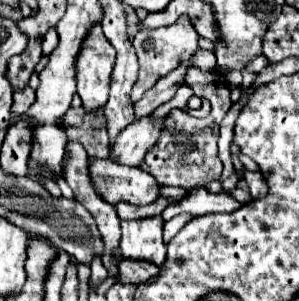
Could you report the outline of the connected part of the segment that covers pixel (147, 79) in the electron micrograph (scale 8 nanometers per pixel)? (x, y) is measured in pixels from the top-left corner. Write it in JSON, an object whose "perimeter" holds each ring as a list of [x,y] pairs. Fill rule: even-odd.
{"perimeter":[[[180,17],[170,27],[138,31],[132,43],[134,43],[136,55],[138,55],[138,63],[140,63],[138,81],[136,81],[134,89],[132,89],[132,99],[138,101],[142,97],[142,93],[146,93],[150,87],[154,87],[160,77],[164,77],[166,73],[170,73],[172,69],[176,69],[182,61],[186,61],[186,59],[192,57],[192,53],[198,49],[198,33],[192,27],[192,23],[190,23],[188,17]]]}

